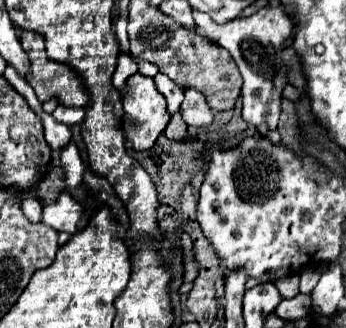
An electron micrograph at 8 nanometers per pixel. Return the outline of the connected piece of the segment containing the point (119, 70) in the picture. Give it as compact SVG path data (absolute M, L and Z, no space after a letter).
M120 53L120 57L117 59L117 66L114 71L114 77L112 77L112 85L124 95L124 91L126 91L126 79L130 77L130 75L134 75L138 71L138 67L136 67L136 63L132 61L132 57L130 55L124 55L124 53Z

